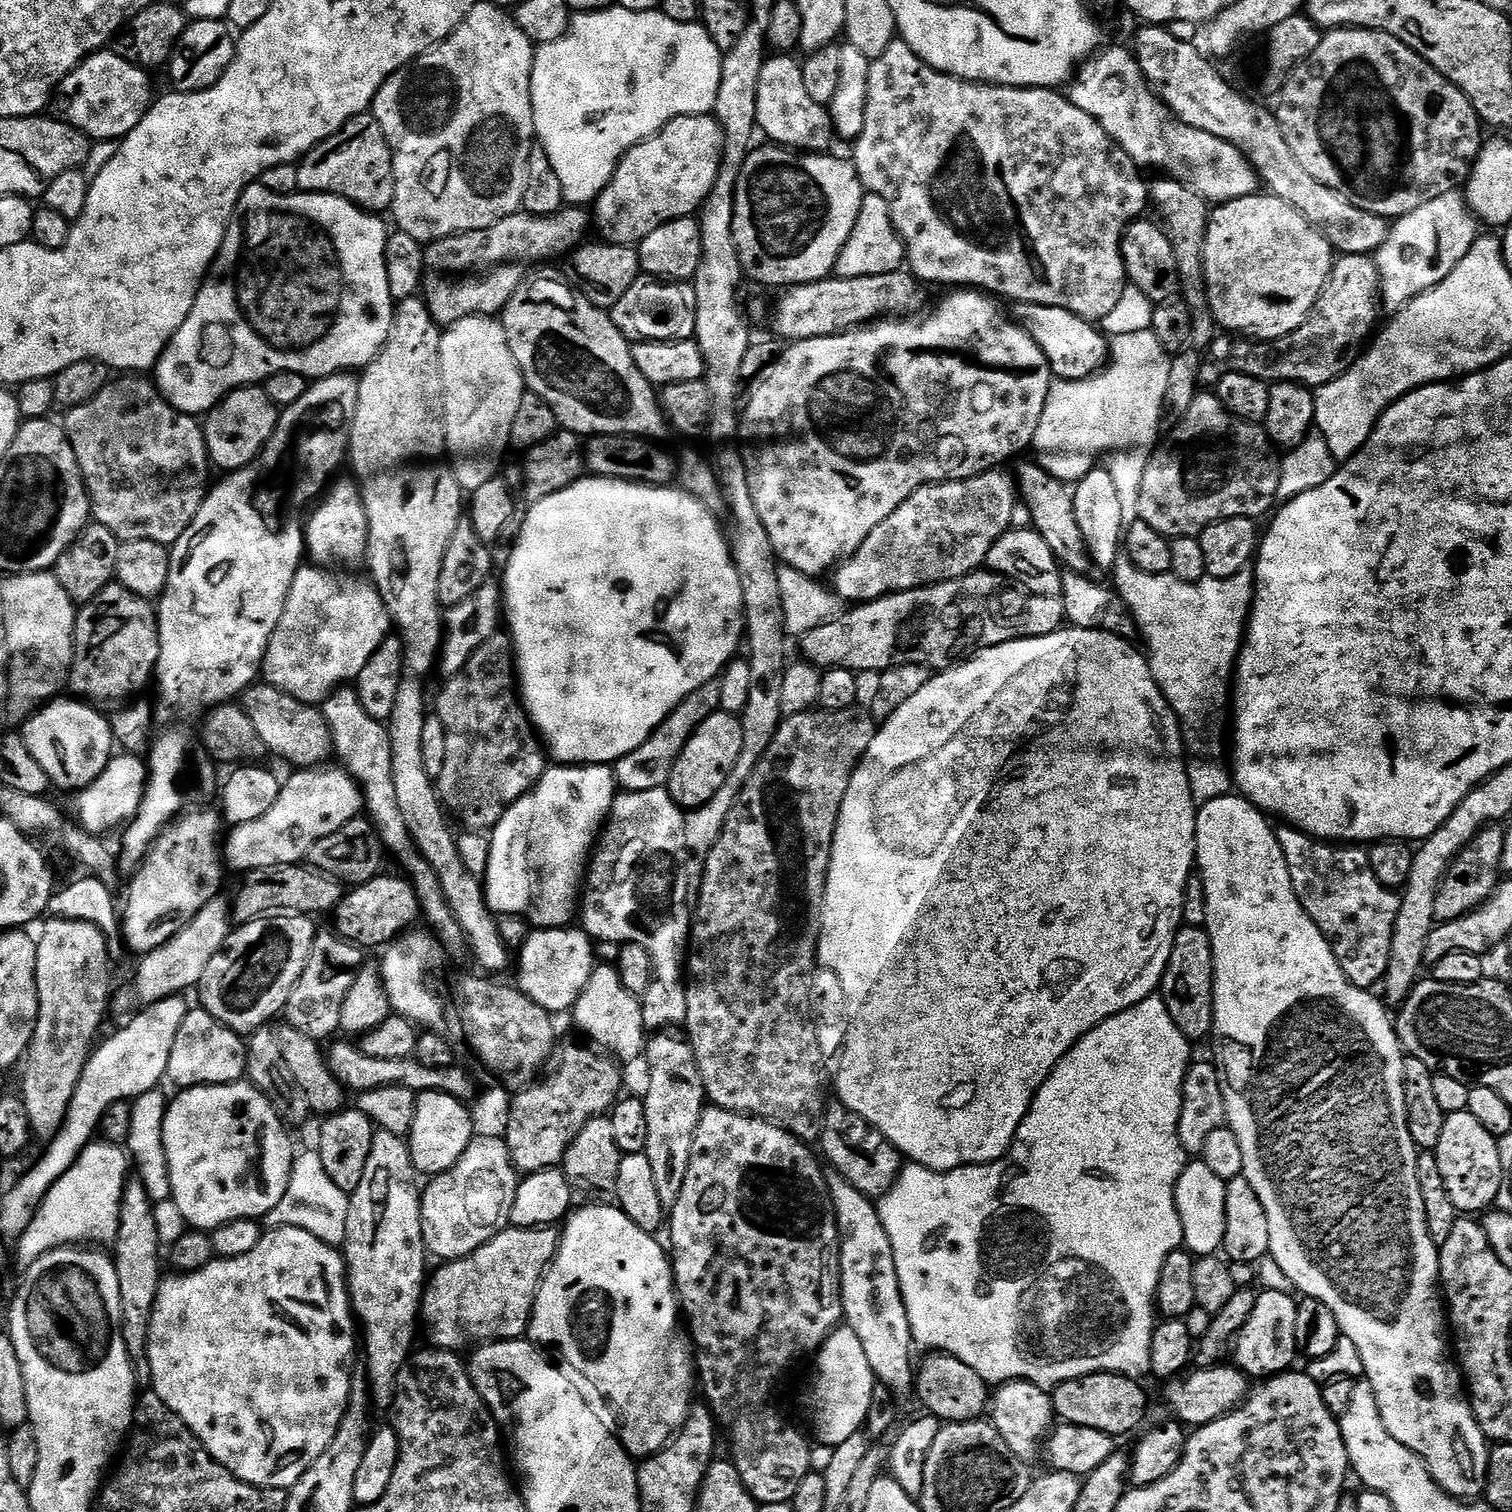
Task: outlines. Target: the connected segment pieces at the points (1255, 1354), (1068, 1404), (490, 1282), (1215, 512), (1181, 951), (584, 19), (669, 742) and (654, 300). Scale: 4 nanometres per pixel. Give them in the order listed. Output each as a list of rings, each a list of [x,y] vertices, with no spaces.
[[[1264,1290],[1257,1295],[1254,1314],[1246,1321],[1246,1326],[1234,1341],[1235,1367],[1239,1368],[1249,1378],[1267,1378],[1279,1376],[1281,1372],[1289,1371],[1298,1357],[1298,1312],[1300,1305],[1297,1297],[1290,1292]]]
[[[1095,1372],[1082,1378],[1074,1378],[1070,1382],[1062,1382],[1051,1389],[1053,1413],[1063,1423],[1090,1426],[1090,1430],[1102,1430],[1102,1434],[1110,1434],[1113,1438],[1121,1438],[1127,1432],[1132,1432],[1144,1420],[1148,1412],[1148,1396],[1144,1393],[1143,1383],[1140,1380],[1131,1380],[1121,1372]]]
[[[509,1226],[470,1255],[460,1260],[441,1263],[440,1269],[431,1273],[422,1301],[422,1320],[425,1325],[428,1323],[428,1332],[432,1335],[431,1343],[445,1350],[461,1350],[460,1348],[468,1347],[471,1349],[477,1342],[521,1339],[528,1331],[529,1322],[532,1321],[532,1307],[536,1301],[540,1281],[543,1280],[548,1265],[556,1257],[559,1248],[560,1232],[555,1227]]]
[[[1201,391],[1194,398],[1194,402],[1190,402],[1190,410],[1186,410],[1184,417],[1167,433],[1167,436],[1148,459],[1148,465],[1142,474],[1142,490],[1138,494],[1136,507],[1139,519],[1154,526],[1158,534],[1169,538],[1177,536],[1198,538],[1206,530],[1206,526],[1219,520],[1247,516],[1267,517],[1277,507],[1276,495],[1281,462],[1277,449],[1259,423],[1230,414],[1230,410],[1226,410],[1226,406],[1222,406],[1220,399],[1211,391]]]
[[[1181,927],[1174,938],[1170,962],[1164,971],[1162,995],[1174,1022],[1186,1038],[1199,1042],[1212,1031],[1214,994],[1212,993],[1212,943],[1204,928]]]
[[[604,8],[600,12],[578,12],[573,15],[567,34],[558,38],[558,42],[541,44],[535,49],[532,58],[532,109],[534,110],[534,126],[536,140],[542,145],[546,158],[550,158],[550,166],[554,166],[554,174],[562,181],[562,194],[565,205],[588,206],[595,202],[606,190],[606,186],[614,178],[620,159],[634,146],[638,146],[651,136],[657,136],[674,118],[683,116],[707,116],[712,112],[714,98],[718,98],[718,82],[722,82],[723,55],[714,46],[710,34],[703,24],[683,24],[664,19],[659,10],[654,12],[628,12],[624,8]]]
[[[719,679],[698,686],[698,690],[690,690],[690,694],[686,694],[686,698],[682,698],[682,702],[678,702],[670,714],[666,714],[663,722],[654,729],[650,738],[646,738],[646,742],[642,742],[642,746],[638,746],[638,750],[630,750],[630,754],[616,761],[614,771],[617,785],[626,792],[667,788],[674,766],[682,750],[686,750],[686,742],[694,738],[698,726],[702,726],[710,714],[720,711],[721,702],[722,686]]]
[[[641,278],[618,298],[610,310],[614,326],[630,342],[646,340],[690,340],[696,334],[698,298],[688,282],[665,282],[659,278]]]

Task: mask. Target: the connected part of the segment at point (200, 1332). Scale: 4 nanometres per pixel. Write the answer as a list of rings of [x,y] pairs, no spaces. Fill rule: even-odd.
[[[273,1228],[265,1231],[264,1236],[258,1242],[258,1246],[254,1246],[254,1250],[250,1250],[250,1254],[242,1254],[242,1258],[226,1258],[225,1260],[213,1258],[209,1264],[202,1266],[202,1270],[171,1275],[172,1276],[165,1275],[160,1281],[158,1298],[154,1302],[152,1321],[150,1322],[148,1361],[150,1362],[150,1374],[152,1375],[150,1381],[151,1391],[156,1392],[158,1398],[162,1398],[162,1402],[166,1402],[166,1406],[170,1406],[170,1410],[174,1414],[178,1414],[178,1418],[182,1418],[182,1422],[185,1426],[202,1442],[204,1449],[207,1450],[218,1463],[222,1466],[226,1466],[226,1470],[230,1470],[230,1474],[234,1474],[242,1482],[253,1484],[259,1488],[282,1488],[291,1490],[293,1486],[300,1481],[302,1474],[306,1474],[306,1470],[309,1466],[323,1454],[326,1450],[326,1446],[330,1446],[330,1442],[342,1422],[344,1412],[348,1408],[348,1399],[352,1393],[352,1381],[354,1379],[354,1373],[352,1373],[352,1355],[354,1355],[355,1352],[357,1355],[358,1352],[358,1321],[352,1311],[352,1297],[348,1295],[348,1274],[341,1249],[322,1242],[318,1238],[314,1238],[314,1234],[310,1234],[306,1230],[298,1230],[297,1228]]]

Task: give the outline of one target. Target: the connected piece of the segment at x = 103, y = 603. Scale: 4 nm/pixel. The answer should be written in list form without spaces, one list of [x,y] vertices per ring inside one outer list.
[[[118,582],[110,583],[102,594],[98,594],[98,598],[77,611],[72,671],[68,674],[67,687],[72,687],[81,701],[96,706],[131,701],[135,692],[142,691],[147,684],[149,687],[159,653],[157,609]]]

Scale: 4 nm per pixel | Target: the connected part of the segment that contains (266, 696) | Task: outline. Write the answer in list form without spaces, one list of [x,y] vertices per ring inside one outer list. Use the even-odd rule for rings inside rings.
[[[257,682],[242,693],[242,707],[246,718],[254,724],[258,738],[262,738],[265,749],[293,764],[293,769],[315,768],[323,765],[327,756],[333,755],[332,735],[328,732],[323,711],[317,705],[303,704],[274,686]]]

